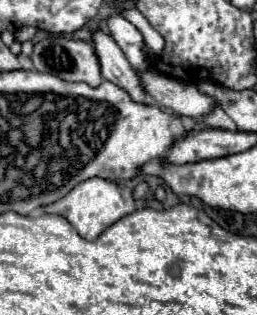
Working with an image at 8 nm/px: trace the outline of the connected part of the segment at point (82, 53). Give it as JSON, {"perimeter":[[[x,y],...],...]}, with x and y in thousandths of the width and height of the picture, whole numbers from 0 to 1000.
{"perimeter":[[[191,108],[128,146],[121,197],[136,222],[191,229],[261,260],[339,260],[346,273],[401,260],[385,190],[346,133]]]}

